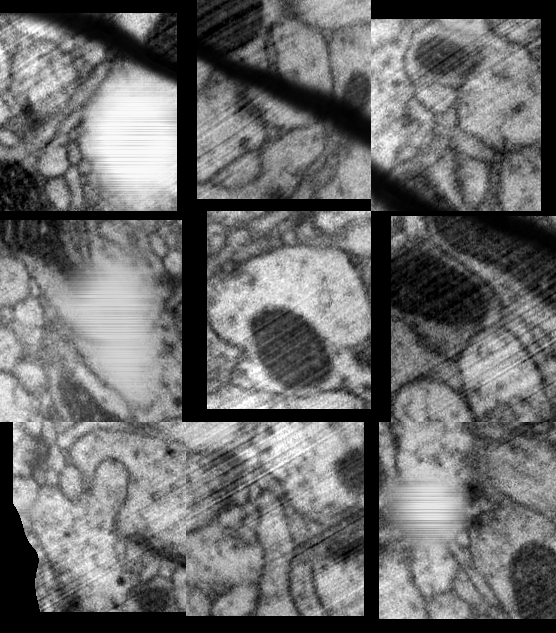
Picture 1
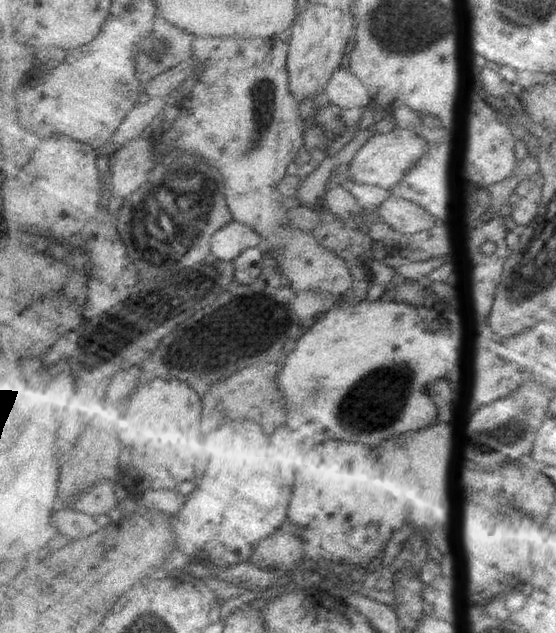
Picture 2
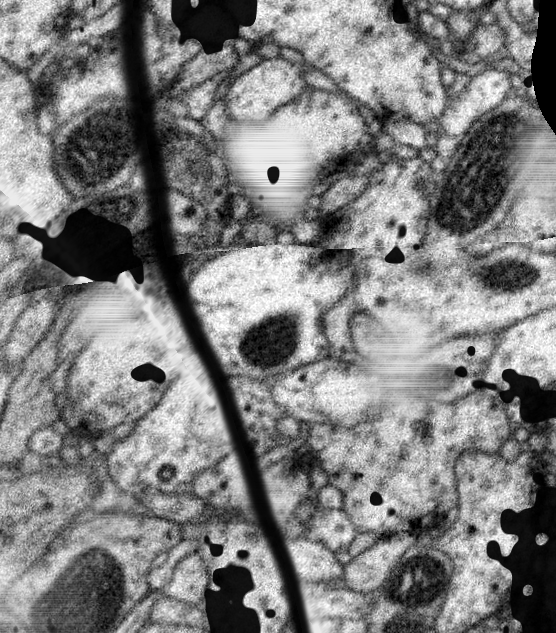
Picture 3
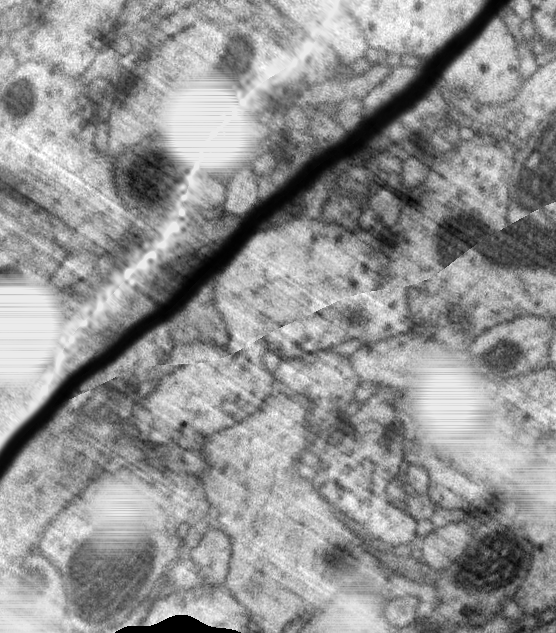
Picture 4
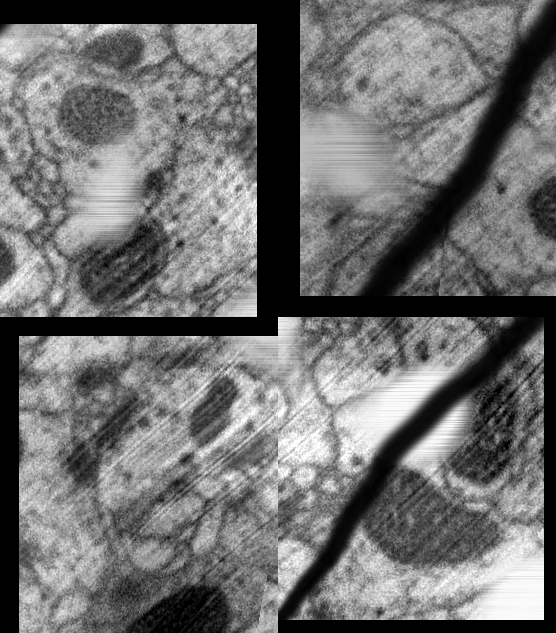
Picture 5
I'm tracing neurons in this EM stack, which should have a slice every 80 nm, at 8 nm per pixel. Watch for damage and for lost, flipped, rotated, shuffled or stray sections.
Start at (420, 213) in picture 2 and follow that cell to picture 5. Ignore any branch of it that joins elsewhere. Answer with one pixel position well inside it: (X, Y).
(308, 439)

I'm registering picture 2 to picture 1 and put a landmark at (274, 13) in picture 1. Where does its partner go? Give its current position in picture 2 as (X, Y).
(342, 20)

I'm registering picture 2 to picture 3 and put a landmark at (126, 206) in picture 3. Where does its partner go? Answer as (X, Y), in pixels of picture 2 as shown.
(196, 279)

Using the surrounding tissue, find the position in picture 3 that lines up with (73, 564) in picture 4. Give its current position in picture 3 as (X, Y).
(40, 614)

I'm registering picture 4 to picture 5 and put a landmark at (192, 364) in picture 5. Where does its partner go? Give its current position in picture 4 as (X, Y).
(210, 17)

